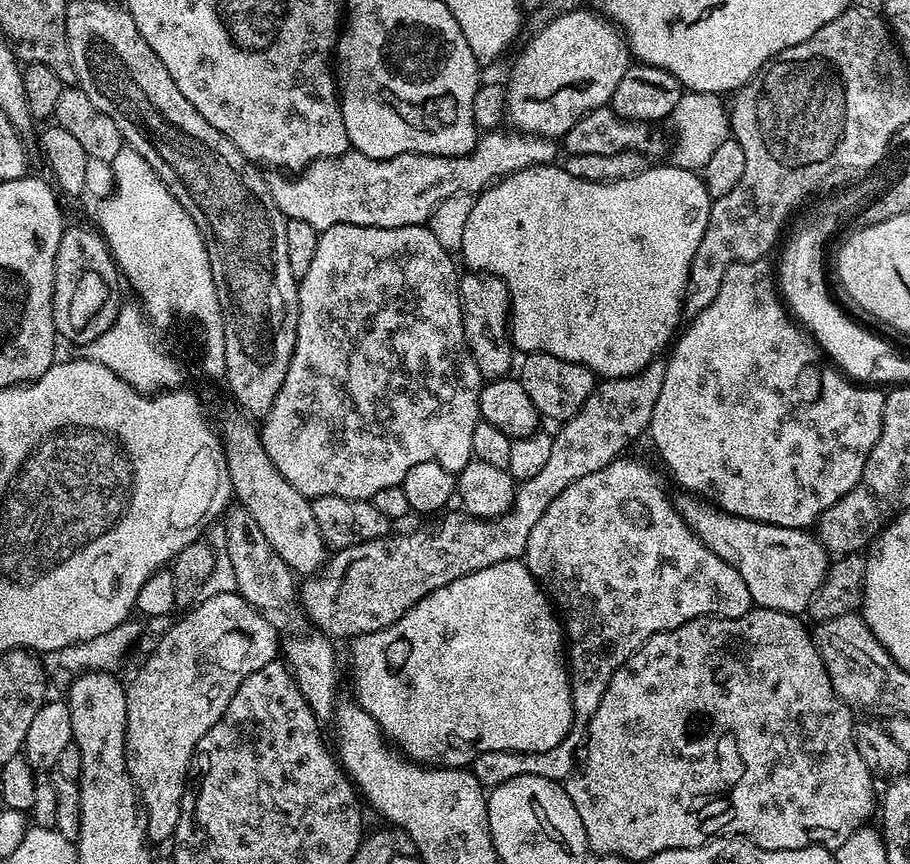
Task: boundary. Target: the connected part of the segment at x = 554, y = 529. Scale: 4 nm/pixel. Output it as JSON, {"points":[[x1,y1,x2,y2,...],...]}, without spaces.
{"points":[[617,458,613,464,606,465,602,470,598,470,594,474,586,474,582,478,578,478,578,482,566,486,566,490,562,490,562,494,558,494,558,498,554,498,554,502,550,502,550,506,546,506,546,514,542,514,542,518,538,518,538,523,534,525,534,530,530,530,530,538,526,542,523,559,526,561,528,569,532,571,533,576,536,577,540,587,544,589,553,605,558,609,558,616,566,633,566,659,572,681,572,709,574,710,574,718,572,719,572,729,566,734,566,738,562,738,562,742,558,742,558,746,554,746,554,750,546,750,545,752,499,752,498,750,486,750,486,754,478,754,474,757,470,761,470,770,474,774,474,778,478,778,478,782,486,790,496,788,502,782,510,782,510,778,518,778,519,776,550,778,557,782,567,780,572,769,578,763,578,753,581,751,588,735,588,723,590,718,594,718,594,710,598,710,598,702,602,702,602,694,606,690,610,678,614,678,614,674,621,666,651,636,666,630,674,630,678,626,682,626,699,616,742,618,742,614,746,614,754,607,750,598,750,590,746,590,746,582,742,582,742,574,738,574,738,570,734,570,734,566,722,562,722,558,718,558,718,554,710,551,692,533,688,523,681,518,675,503,670,499,670,496,668,500,663,486,656,481,655,474,646,465,639,464,636,460,624,459]]}

